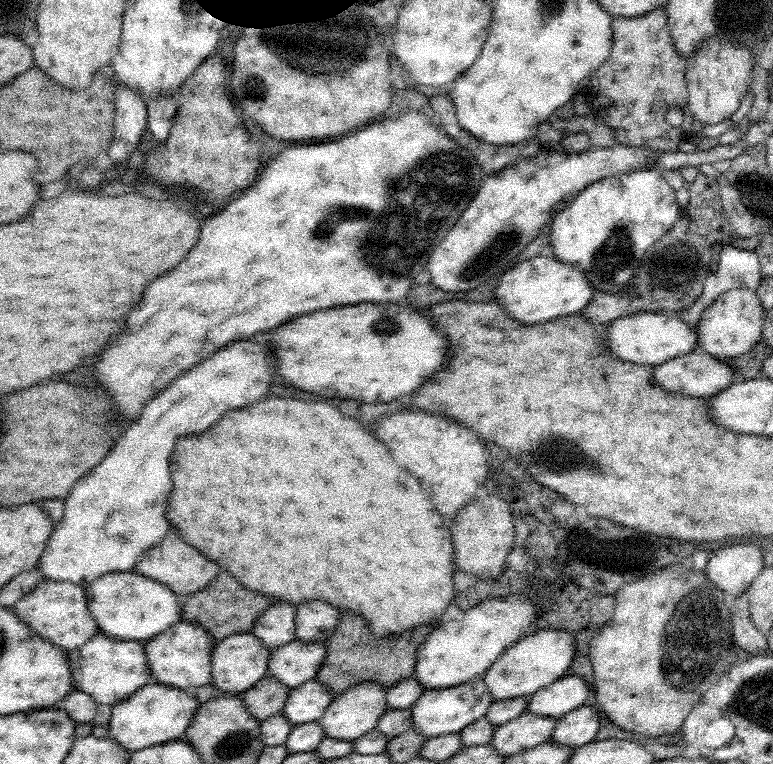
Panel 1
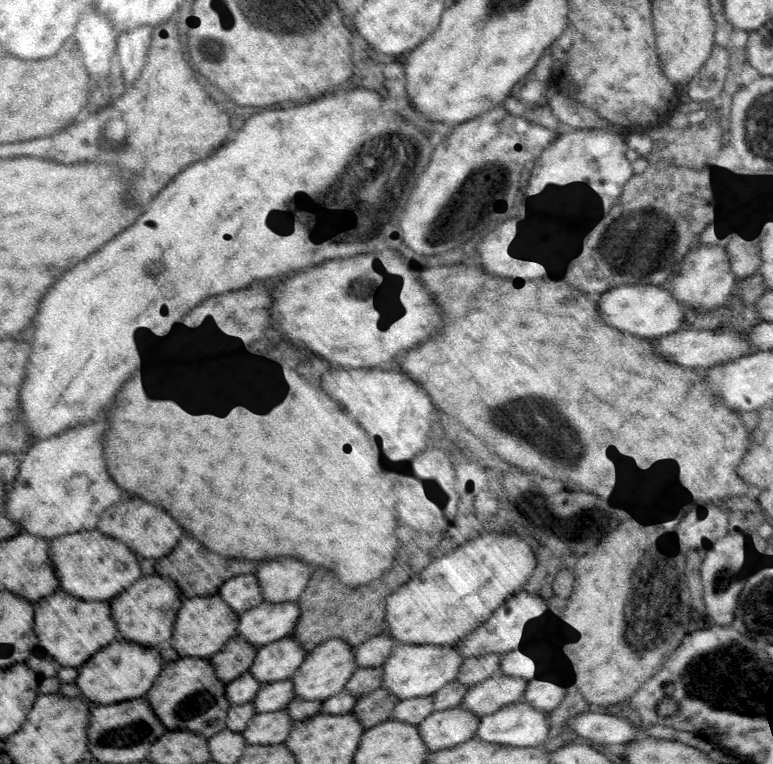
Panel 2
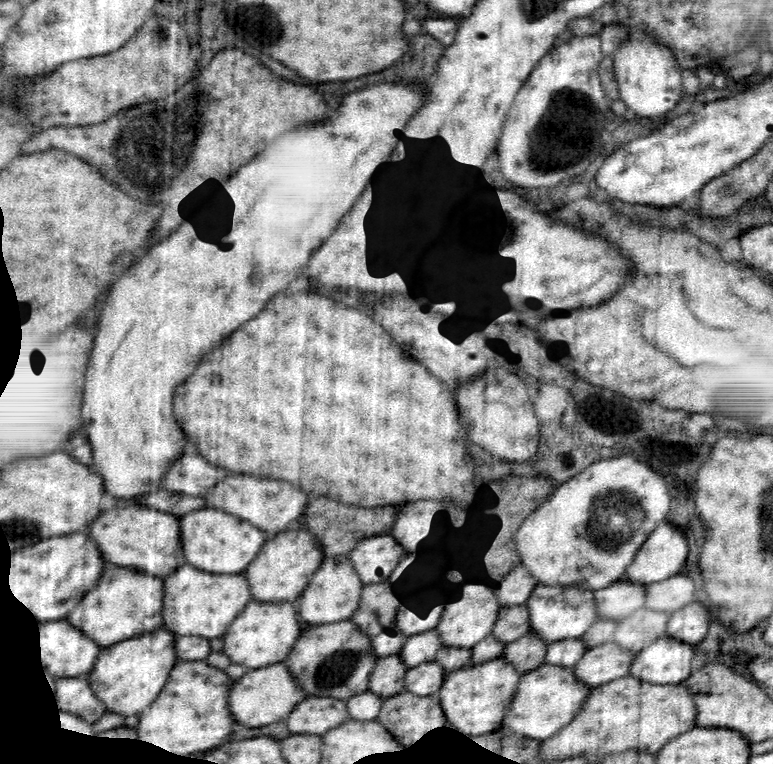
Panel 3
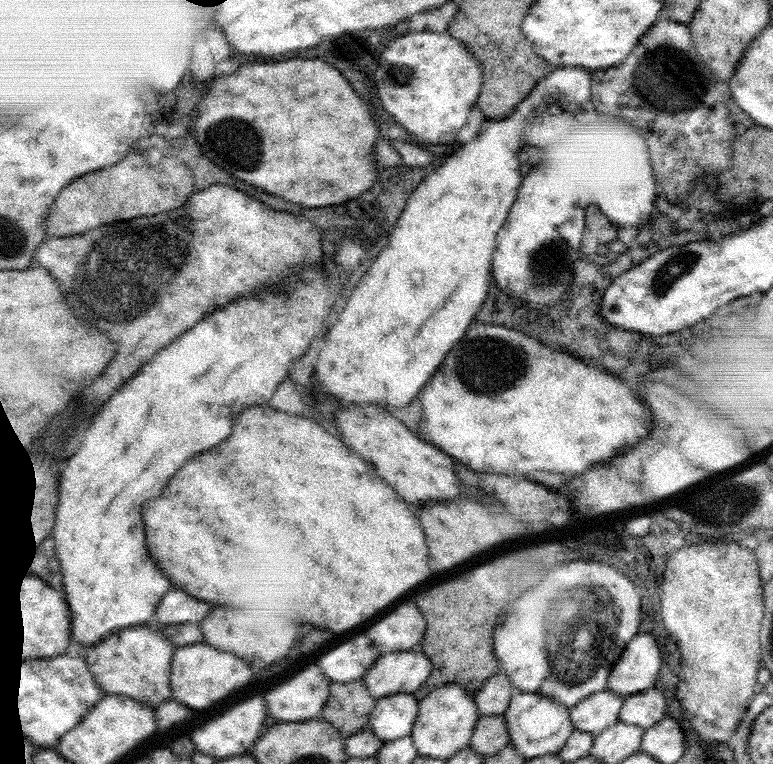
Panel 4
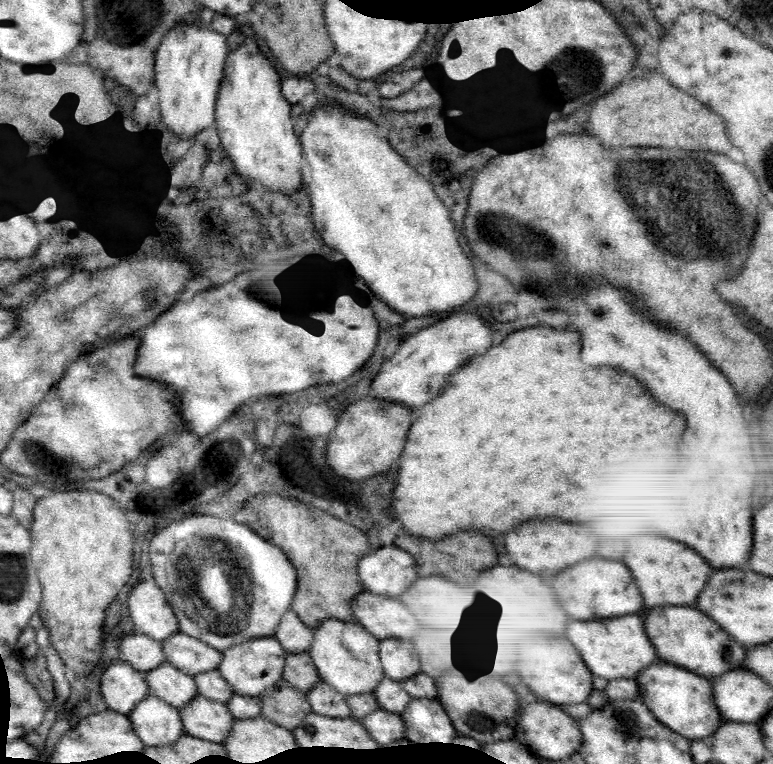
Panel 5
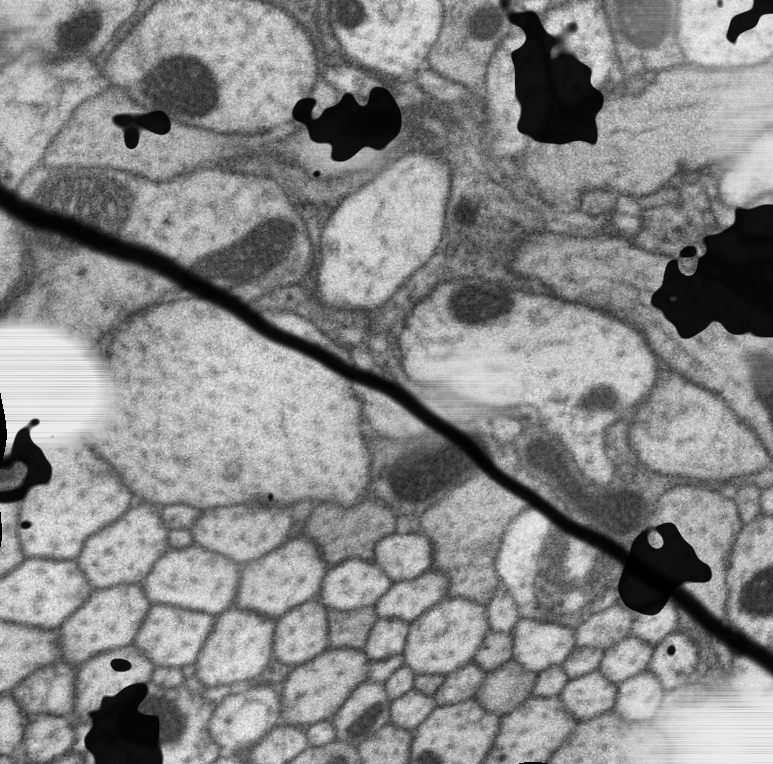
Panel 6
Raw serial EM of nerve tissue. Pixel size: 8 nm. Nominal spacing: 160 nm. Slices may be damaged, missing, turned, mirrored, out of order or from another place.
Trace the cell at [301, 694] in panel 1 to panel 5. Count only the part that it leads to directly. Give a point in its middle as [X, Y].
[399, 660]

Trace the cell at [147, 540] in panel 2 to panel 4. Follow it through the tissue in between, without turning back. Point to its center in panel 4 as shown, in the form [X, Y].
[259, 637]

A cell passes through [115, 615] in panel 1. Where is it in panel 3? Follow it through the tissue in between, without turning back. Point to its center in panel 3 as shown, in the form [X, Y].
[217, 542]

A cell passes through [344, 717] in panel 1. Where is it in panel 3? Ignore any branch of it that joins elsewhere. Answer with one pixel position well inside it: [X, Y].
[471, 613]

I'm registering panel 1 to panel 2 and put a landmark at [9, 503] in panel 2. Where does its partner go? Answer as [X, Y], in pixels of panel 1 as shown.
[52, 541]

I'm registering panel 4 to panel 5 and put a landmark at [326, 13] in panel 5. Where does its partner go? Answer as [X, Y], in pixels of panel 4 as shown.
[472, 75]

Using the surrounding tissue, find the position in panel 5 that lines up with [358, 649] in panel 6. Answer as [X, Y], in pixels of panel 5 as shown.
[419, 657]

